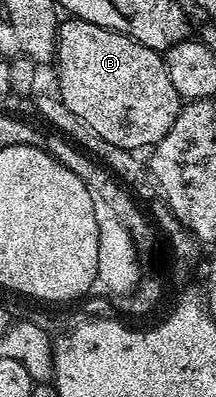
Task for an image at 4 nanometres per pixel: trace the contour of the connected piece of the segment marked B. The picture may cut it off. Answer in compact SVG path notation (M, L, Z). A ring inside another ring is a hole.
M68 17L58 23L58 42L55 48L54 65L59 65L59 90L57 96L101 140L109 140L119 148L139 152L142 146L154 148L173 128L173 120L177 120L181 109L181 99L177 88L173 88L173 80L169 80L167 63L164 55L153 48L145 48L145 44L137 44L129 36L121 32L113 32L101 28L97 24L89 24L80 18Z

